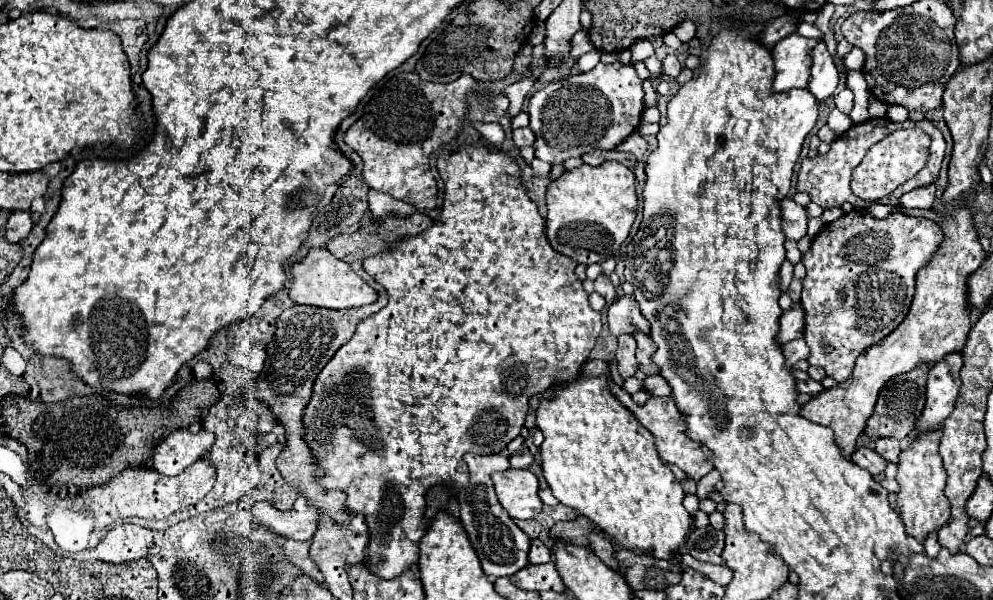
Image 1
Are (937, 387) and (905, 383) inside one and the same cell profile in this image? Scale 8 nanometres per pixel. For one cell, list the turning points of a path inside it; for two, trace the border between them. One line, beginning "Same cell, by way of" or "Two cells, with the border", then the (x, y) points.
Two cells, with the border (906, 442), (907, 437), (913, 432), (916, 420), (922, 415), (922, 410), (924, 410), (926, 403), (925, 391), (931, 365)

